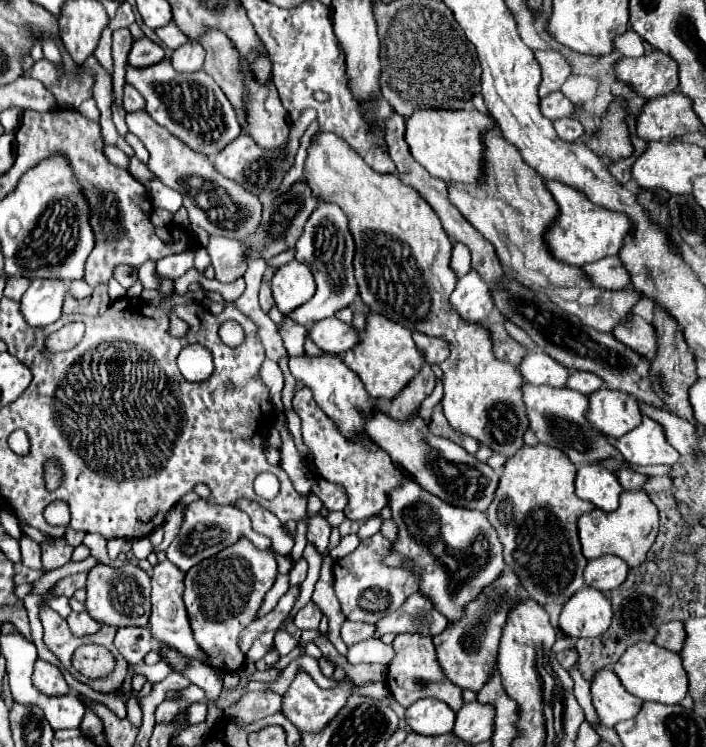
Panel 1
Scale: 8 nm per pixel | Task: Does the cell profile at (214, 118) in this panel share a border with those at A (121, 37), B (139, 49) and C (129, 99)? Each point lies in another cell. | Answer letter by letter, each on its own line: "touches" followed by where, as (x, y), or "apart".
A: touches (126, 73)
B: touches (145, 66)
C: touches (138, 92)

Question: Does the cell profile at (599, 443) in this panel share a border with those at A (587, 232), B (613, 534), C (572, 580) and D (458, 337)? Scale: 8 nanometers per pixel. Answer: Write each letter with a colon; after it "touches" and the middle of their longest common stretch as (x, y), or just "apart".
A: apart
B: apart
C: touches (560, 450)
D: touches (524, 406)

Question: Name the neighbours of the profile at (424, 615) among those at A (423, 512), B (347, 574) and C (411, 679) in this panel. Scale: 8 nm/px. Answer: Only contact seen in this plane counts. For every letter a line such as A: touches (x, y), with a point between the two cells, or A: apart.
A: touches (433, 608)
B: touches (395, 610)
C: touches (415, 632)

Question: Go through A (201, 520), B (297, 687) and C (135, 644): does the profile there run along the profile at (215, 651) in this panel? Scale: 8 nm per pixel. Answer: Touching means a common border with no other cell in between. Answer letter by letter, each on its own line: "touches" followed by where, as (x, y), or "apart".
A: touches (226, 547)
B: apart
C: apart

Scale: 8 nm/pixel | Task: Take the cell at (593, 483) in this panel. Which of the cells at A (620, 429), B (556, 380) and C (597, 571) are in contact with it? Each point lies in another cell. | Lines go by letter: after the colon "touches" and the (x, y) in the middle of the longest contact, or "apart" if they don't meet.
A: apart
B: apart
C: apart

